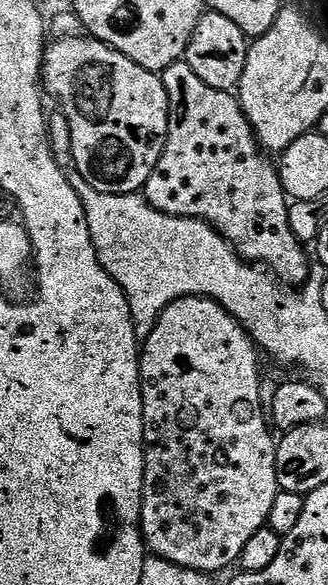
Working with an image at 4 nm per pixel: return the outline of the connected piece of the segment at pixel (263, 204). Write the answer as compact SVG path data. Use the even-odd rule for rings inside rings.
M183 60L162 71L161 77L169 96L169 132L161 160L157 160L157 168L153 168L153 176L149 176L145 187L148 204L169 216L200 218L202 222L208 222L226 242L230 242L243 261L269 268L284 284L306 282L309 277L307 254L303 251L306 249L304 243L293 236L293 228L289 228L289 199L283 191L279 171L255 138L238 97L229 90L209 88L209 84L205 84L205 80L201 80L201 76Z

